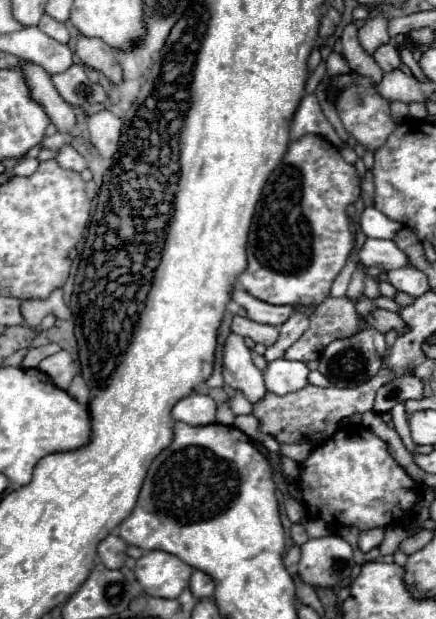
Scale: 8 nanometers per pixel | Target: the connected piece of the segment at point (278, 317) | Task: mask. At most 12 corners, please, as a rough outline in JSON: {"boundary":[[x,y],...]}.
{"boundary":[[242,289],[232,299],[256,323],[282,325],[292,305],[270,305]]}

